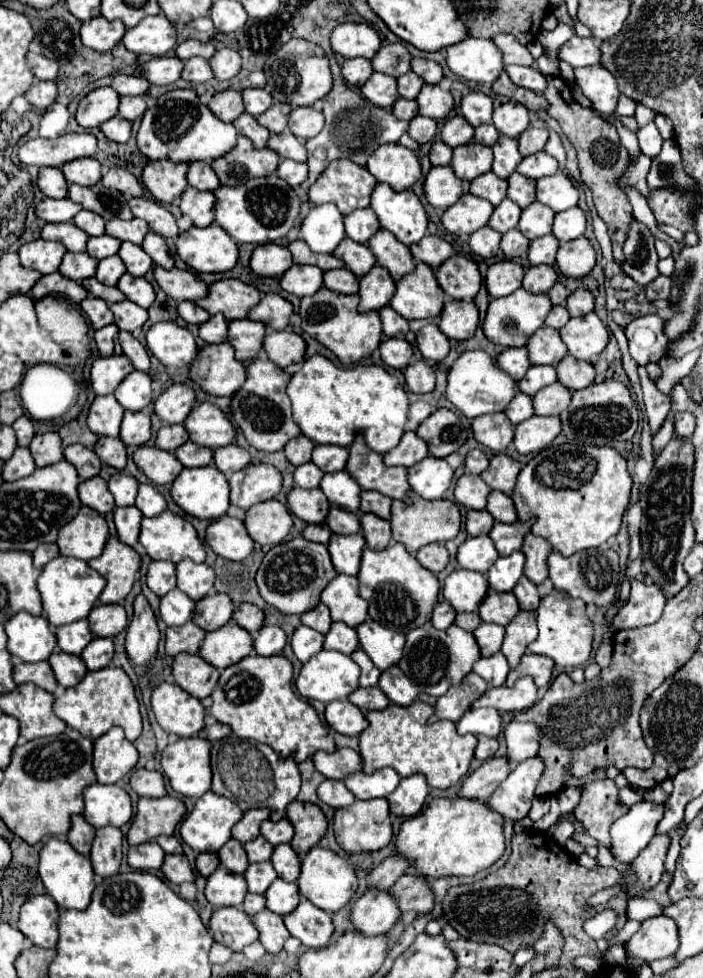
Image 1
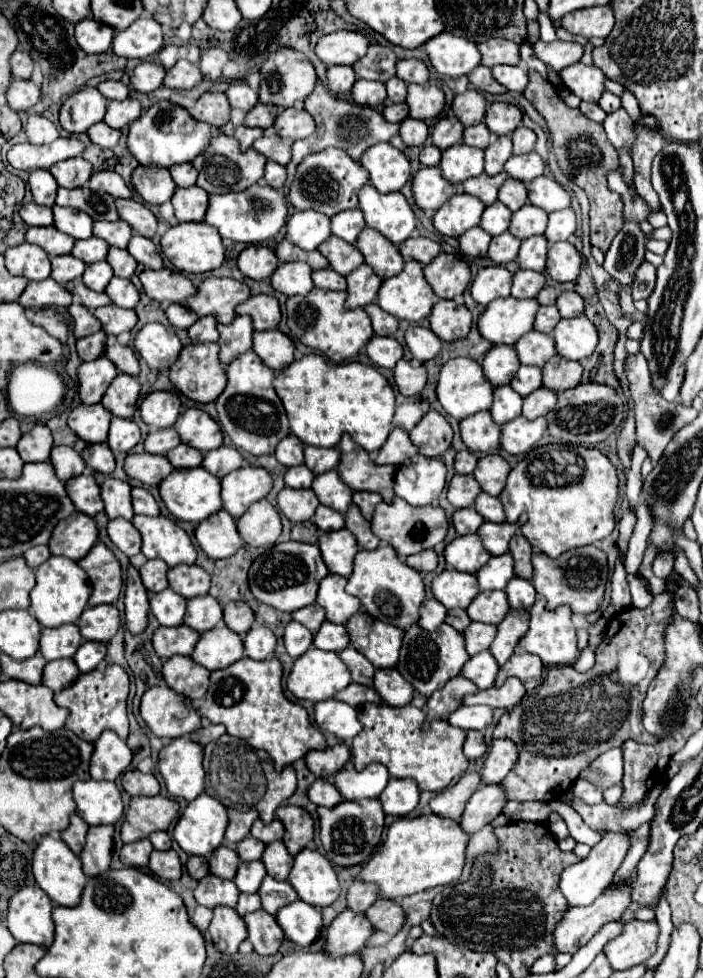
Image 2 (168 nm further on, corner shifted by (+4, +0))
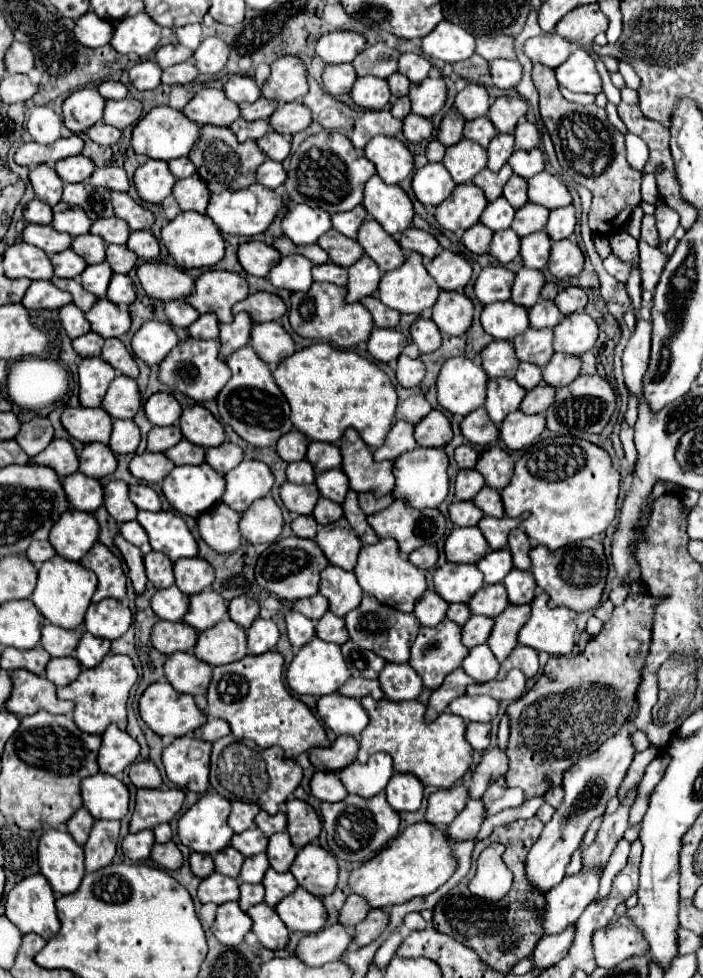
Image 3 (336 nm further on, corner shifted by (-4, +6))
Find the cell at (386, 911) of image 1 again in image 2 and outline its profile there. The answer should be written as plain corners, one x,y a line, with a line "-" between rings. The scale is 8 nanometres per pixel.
345,910
327,928
327,940
323,952
327,956
355,954
359,948
365,946
367,938
373,932
375,930
371,922
365,918
365,914
353,914
351,910

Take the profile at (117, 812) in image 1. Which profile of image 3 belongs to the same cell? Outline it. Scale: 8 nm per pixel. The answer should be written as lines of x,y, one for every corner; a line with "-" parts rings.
95,774
81,782
83,806
91,812
93,818
121,820
127,814
129,790
127,786
109,774

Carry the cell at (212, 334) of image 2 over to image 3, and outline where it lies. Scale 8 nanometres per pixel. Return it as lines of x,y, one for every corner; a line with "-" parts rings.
213,312
201,314
199,320
189,326
189,334
193,338
201,338
201,340
219,338
219,320
217,320
217,316

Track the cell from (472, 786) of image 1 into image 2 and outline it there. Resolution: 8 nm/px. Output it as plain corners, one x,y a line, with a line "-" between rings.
477,772
465,774
451,790
447,788
447,790
439,792
429,802
431,812
437,816
443,816
443,818
449,818
449,820
459,820
469,796
479,788
479,784
481,784
481,778

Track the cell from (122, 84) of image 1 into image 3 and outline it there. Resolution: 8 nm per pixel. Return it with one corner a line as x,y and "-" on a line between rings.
113,80
103,82
99,86
99,92
101,92
101,96
105,100
123,100
129,94
129,90
127,90
127,86
123,82
113,82

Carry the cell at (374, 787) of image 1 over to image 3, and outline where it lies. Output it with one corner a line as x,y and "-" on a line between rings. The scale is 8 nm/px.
385,752
373,754
367,764
359,764
355,760
339,772
339,780
343,782
347,792
363,798
375,796
381,790
385,790
391,776
393,776
393,764
389,760
389,754

